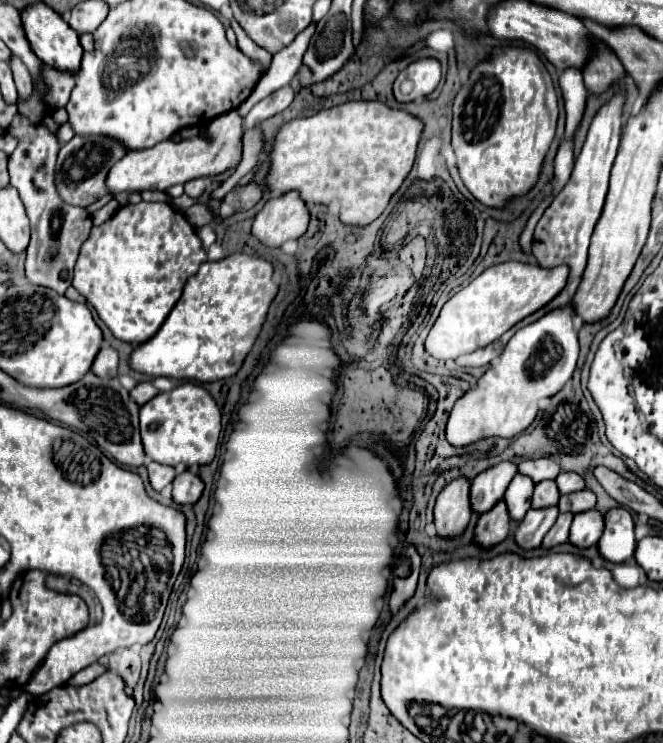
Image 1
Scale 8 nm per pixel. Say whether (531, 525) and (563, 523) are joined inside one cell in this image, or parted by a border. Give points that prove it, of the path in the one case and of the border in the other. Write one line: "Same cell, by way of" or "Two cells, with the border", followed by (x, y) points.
Two cells, with the border (541, 546), (545, 535), (555, 524), (560, 513)

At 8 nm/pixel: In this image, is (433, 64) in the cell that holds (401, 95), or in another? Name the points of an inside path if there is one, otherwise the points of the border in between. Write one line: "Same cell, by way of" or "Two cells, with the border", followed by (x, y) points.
Same cell, by way of (406, 98), (425, 84)

